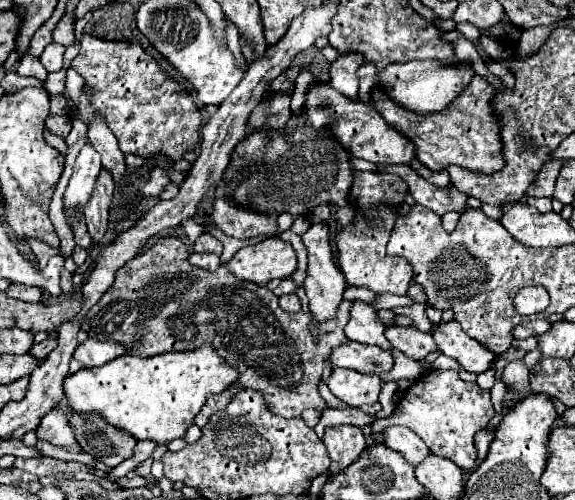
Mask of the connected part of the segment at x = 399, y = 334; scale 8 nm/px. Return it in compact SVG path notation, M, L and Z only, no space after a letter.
M392 326L386 328L386 338L390 344L406 354L412 360L422 360L430 352L436 352L436 342L430 332L420 332L416 328L404 328L404 326Z

